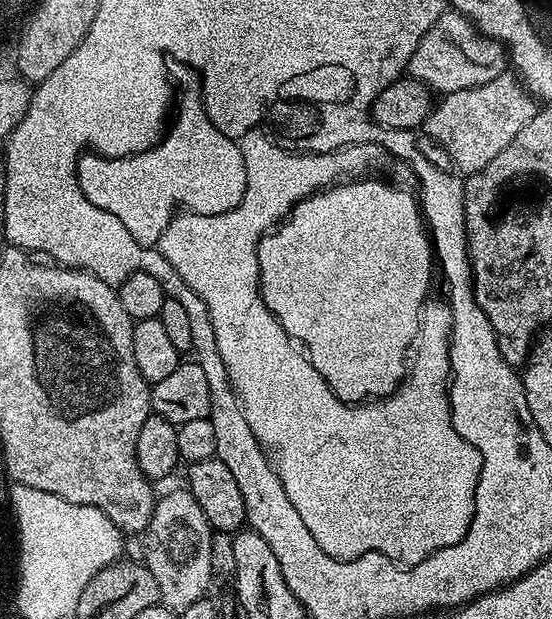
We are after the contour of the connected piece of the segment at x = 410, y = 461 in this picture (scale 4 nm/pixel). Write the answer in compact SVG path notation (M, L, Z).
M257 119L253 127L245 127L245 131L231 135L228 144L239 149L241 168L245 169L246 161L253 161L249 173L243 171L247 177L243 201L235 209L218 215L174 214L161 234L159 250L167 261L171 261L175 273L179 273L179 277L195 289L203 305L207 305L215 329L217 352L226 366L227 377L247 424L267 453L287 501L295 505L295 513L299 513L319 549L332 559L374 555L404 568L413 567L431 557L431 553L463 541L473 520L481 472L479 449L459 437L449 408L449 338L453 335L453 308L444 298L436 297L422 306L421 324L407 374L390 395L363 403L345 403L333 392L327 381L323 381L319 369L309 363L304 350L281 328L261 296L257 260L257 246L261 239L304 199L342 182L338 175L257 175L259 163L275 163L275 167L279 167L277 163L281 163L281 155L292 155L293 151L281 144L283 136L280 132L277 123Z

